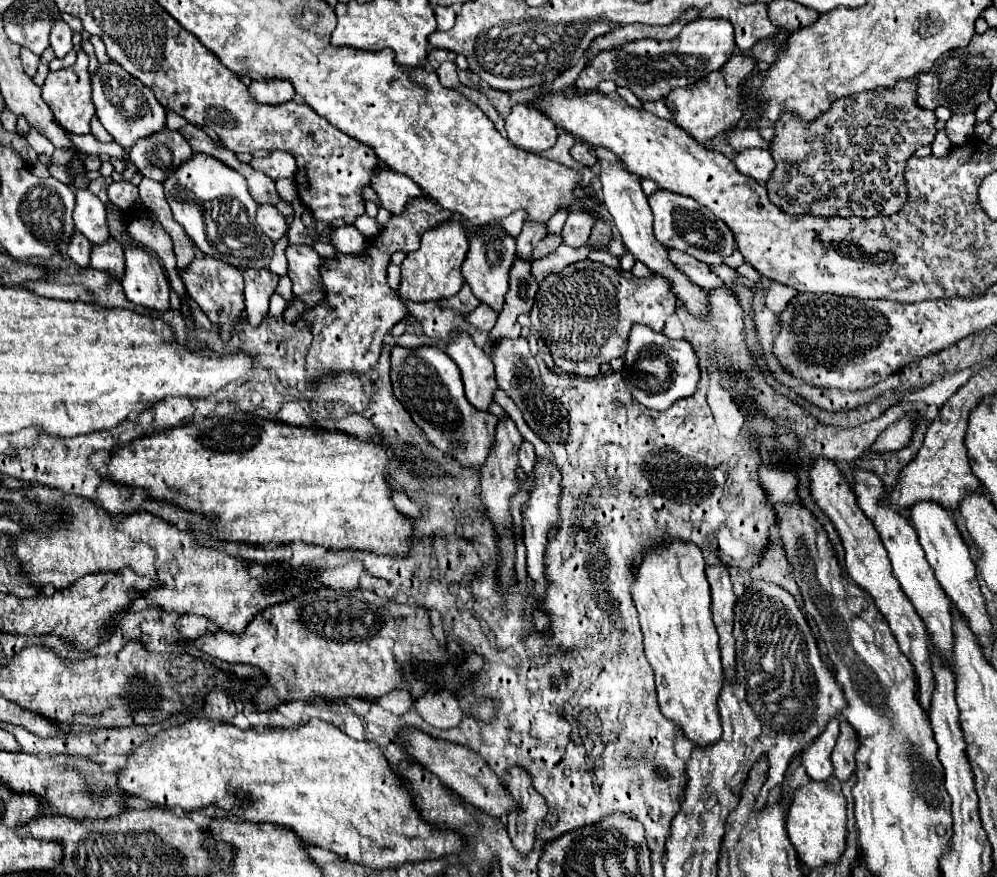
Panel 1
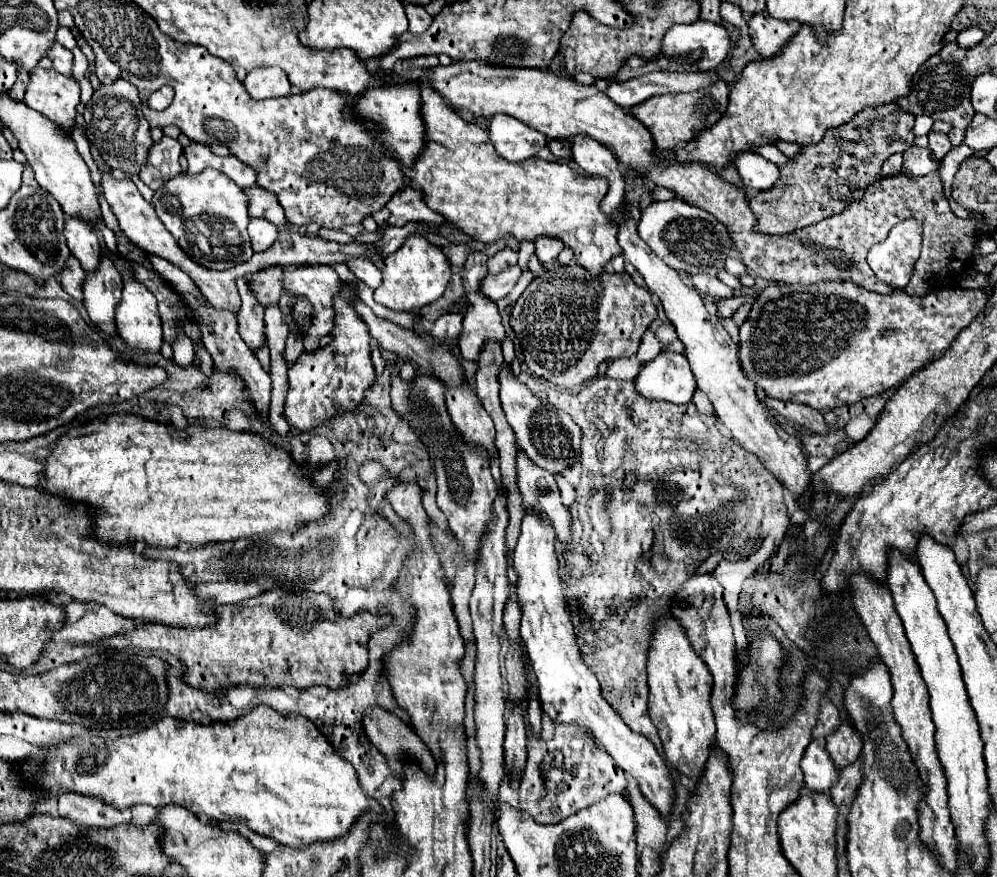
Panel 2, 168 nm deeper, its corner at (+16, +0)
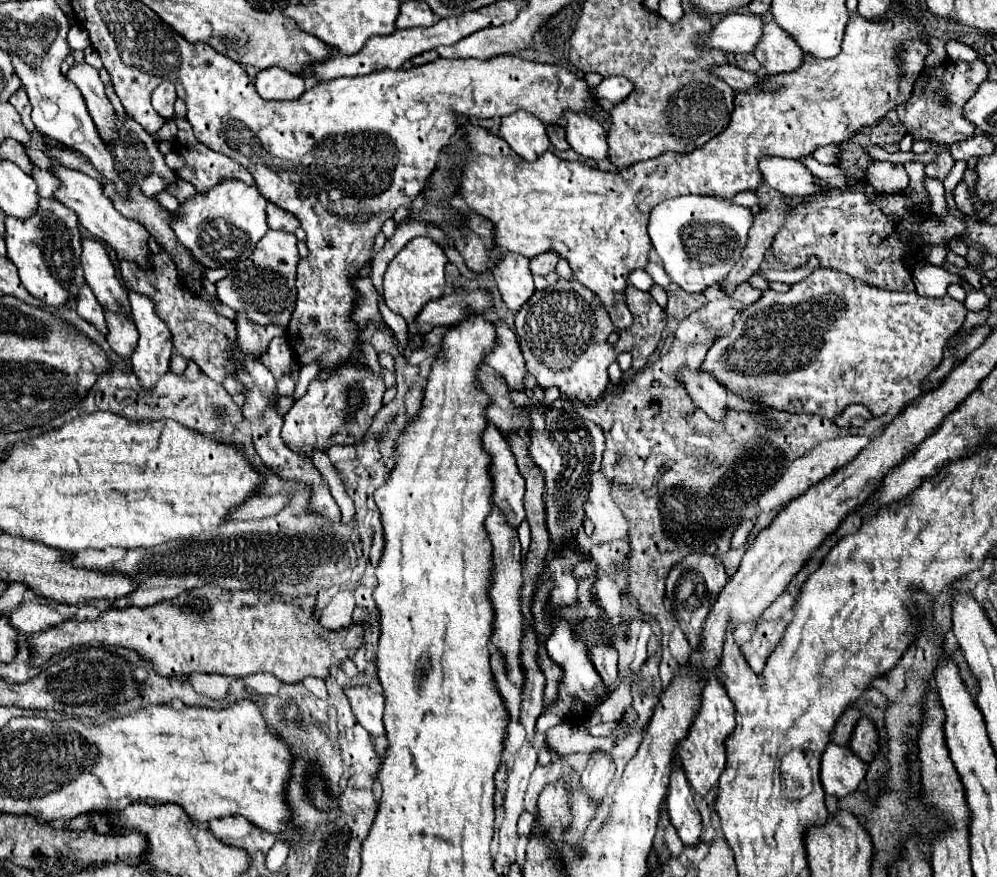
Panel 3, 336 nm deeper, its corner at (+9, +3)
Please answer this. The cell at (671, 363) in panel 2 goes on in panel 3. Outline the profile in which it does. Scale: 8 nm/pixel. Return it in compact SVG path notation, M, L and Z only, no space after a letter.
M685 369L681 373L687 393L713 421L723 421L727 413L727 389L709 377L709 373L699 373L697 369Z

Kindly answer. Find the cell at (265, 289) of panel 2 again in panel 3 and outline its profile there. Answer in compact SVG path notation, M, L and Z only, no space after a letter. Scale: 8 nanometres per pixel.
M269 229L263 241L259 241L259 245L255 247L253 255L245 261L239 261L239 265L235 265L227 277L217 281L217 297L221 299L221 303L229 305L237 313L243 313L257 325L279 325L285 329L297 301L295 273L299 259L297 237L285 231Z

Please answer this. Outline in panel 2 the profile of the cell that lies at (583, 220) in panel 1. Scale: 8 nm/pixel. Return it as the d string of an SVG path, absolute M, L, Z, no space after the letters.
M540 236L536 240L536 254L540 258L540 262L550 262L554 258L558 258L558 254L564 250L564 244L560 244L560 240L552 238L552 236Z

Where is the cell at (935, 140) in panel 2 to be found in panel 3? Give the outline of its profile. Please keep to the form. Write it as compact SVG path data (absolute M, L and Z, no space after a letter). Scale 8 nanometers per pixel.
M939 147L939 157L937 157L937 161L925 167L925 177L943 181L943 177L947 177L947 175L949 175L949 171L951 171L953 163L955 163L955 161L951 159L949 147Z

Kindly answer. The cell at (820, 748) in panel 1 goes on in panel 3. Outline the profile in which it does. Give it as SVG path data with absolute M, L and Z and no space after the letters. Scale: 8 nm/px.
M829 743L821 761L821 783L827 795L845 797L859 789L865 779L867 763L863 763L849 747Z

